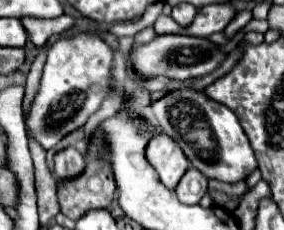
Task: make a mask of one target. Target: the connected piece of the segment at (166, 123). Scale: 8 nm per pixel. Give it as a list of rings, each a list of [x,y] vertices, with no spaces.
[[[183,88],[183,92],[171,92],[153,102],[151,110],[163,132],[183,148],[191,164],[209,180],[237,184],[255,172],[257,160],[237,116],[231,110],[225,110],[225,106],[205,98],[203,92],[195,92],[191,88]]]

